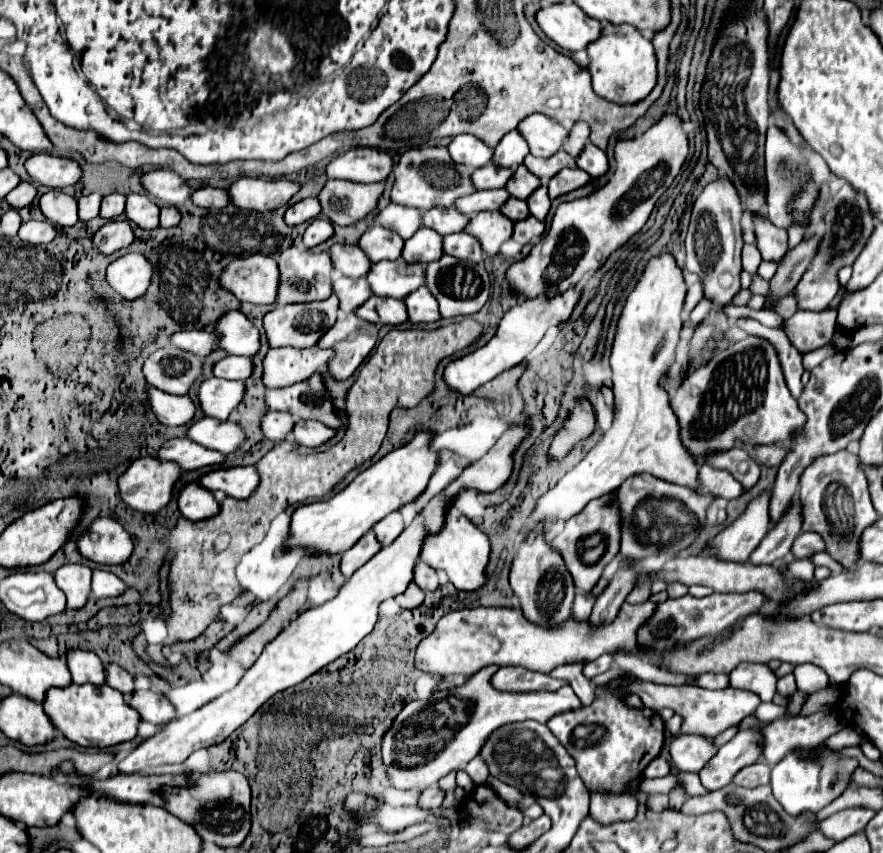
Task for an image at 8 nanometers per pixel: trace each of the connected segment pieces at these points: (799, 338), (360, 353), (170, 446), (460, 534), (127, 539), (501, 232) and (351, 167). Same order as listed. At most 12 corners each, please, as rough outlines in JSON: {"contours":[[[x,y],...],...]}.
{"contours":[[[799,310],[783,332],[801,354],[829,342],[837,312]],[[339,318],[317,348],[333,348],[329,370],[349,378],[369,356],[379,326]],[[189,438],[161,446],[159,460],[183,470],[223,464],[227,456]],[[449,508],[445,528],[425,540],[421,560],[475,592],[487,582],[491,542]],[[97,518],[77,538],[97,564],[125,564],[133,540],[113,518]],[[481,212],[465,230],[495,256],[511,238],[513,222],[501,212]],[[351,148],[327,166],[329,178],[381,182],[393,158]]]}

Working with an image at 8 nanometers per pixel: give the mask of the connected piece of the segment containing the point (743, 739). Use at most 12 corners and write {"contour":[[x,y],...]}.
{"contour":[[761,728],[739,730],[705,764],[707,790],[727,786],[761,760]]}

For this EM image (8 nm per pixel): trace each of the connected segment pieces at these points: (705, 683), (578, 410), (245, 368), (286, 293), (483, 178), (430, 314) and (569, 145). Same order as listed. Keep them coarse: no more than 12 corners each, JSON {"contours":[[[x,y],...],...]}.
{"contours":[[[699,674],[689,684],[721,690],[729,686],[727,676]],[[585,398],[573,406],[555,434],[549,456],[563,458],[595,428],[593,408]],[[227,356],[213,366],[225,380],[247,380],[253,360]],[[287,248],[277,302],[331,296],[331,256]],[[495,164],[473,170],[477,190],[503,188],[513,168]],[[427,286],[405,298],[413,324],[441,320],[439,304]],[[577,122],[563,150],[573,158],[583,152],[591,134],[589,124]]]}

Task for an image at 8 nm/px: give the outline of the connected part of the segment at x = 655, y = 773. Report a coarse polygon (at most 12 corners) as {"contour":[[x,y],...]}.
{"contour":[[655,759],[643,771],[646,778],[669,775],[669,764],[655,766]]}

